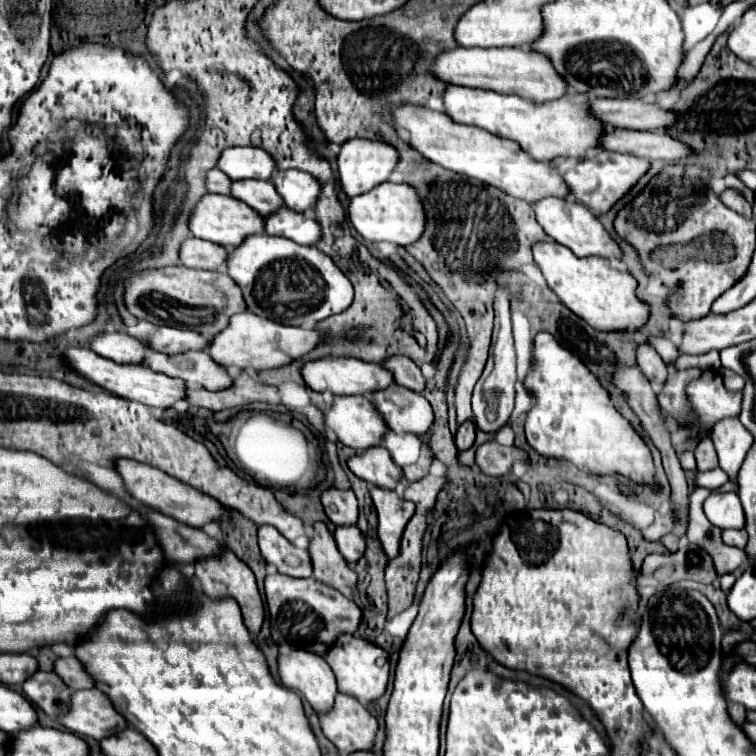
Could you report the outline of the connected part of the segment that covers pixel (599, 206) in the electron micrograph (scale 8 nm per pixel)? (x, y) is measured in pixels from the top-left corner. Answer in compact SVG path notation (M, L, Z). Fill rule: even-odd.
M598 151L596 157L580 161L574 169L564 173L564 181L570 189L570 195L586 205L592 211L606 213L650 167L650 161L638 159L632 155L622 155L622 153L612 153L612 151Z

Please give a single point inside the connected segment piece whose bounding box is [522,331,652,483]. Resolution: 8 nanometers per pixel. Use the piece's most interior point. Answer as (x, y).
(571, 419)

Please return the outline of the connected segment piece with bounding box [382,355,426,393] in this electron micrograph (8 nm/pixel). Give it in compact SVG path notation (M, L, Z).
M402 355L386 357L382 367L386 367L386 371L390 371L394 375L394 381L398 385L404 385L406 389L414 389L418 393L424 389L426 379L420 373L420 367L414 361L410 361L408 357L402 357Z

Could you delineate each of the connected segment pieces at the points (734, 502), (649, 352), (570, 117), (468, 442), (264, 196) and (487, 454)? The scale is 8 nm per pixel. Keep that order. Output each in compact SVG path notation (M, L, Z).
M712 493L704 501L708 521L720 529L742 529L746 525L738 493Z
M638 343L636 347L636 363L640 367L640 371L648 377L648 381L658 389L666 377L668 377L668 369L666 363L662 361L662 357L654 351L654 347L650 347L648 343Z
M450 85L446 87L442 99L444 113L448 113L448 117L454 117L456 123L476 125L498 137L518 141L518 145L522 145L522 149L526 149L526 153L530 153L538 161L552 161L554 157L584 159L590 149L596 149L600 139L598 133L602 131L602 123L586 115L588 95L580 93L570 93L556 101L536 103L518 95L502 95L496 91Z
M472 419L470 421L464 421L458 427L458 433L456 433L456 447L458 447L458 451L464 451L464 449L472 447L474 435L476 435L476 423Z
M242 179L242 181L232 181L230 185L230 195L260 215L274 213L284 205L282 197L278 197L274 185L270 181L258 181L258 179Z
M486 441L476 451L476 465L482 469L482 473L500 477L506 475L514 461L526 461L526 453L518 447L502 447L496 441Z

